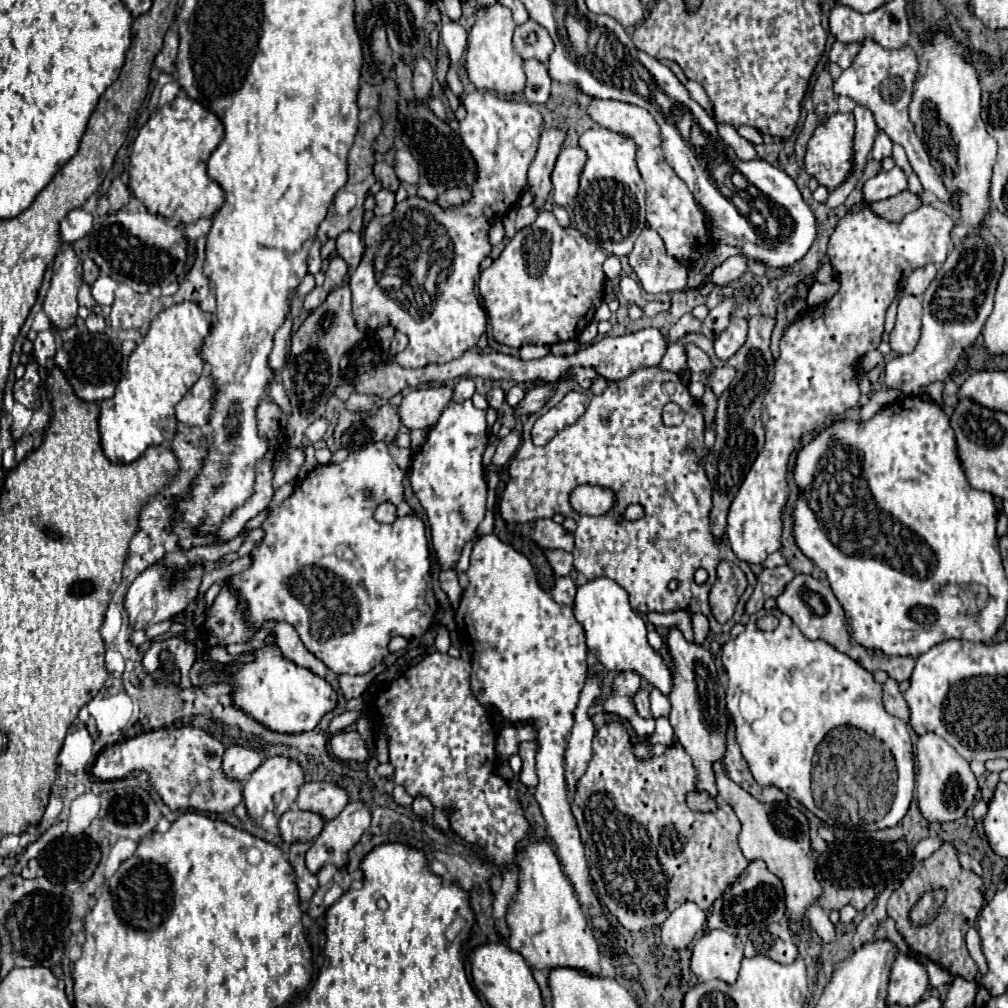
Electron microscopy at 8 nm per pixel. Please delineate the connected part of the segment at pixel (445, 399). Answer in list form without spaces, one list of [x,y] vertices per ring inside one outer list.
[[[439,386],[439,388],[425,388],[425,390],[411,390],[403,396],[399,406],[401,424],[409,430],[431,430],[441,412],[453,400],[453,388]]]

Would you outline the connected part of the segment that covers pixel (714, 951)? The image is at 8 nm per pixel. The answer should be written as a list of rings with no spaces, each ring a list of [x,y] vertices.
[[[709,930],[693,944],[691,972],[699,978],[699,982],[721,980],[725,984],[735,984],[741,960],[743,960],[743,942],[737,936],[723,930]]]

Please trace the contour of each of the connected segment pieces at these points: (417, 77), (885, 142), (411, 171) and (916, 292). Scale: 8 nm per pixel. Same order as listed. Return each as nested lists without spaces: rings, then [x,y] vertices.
[[[425,58],[415,60],[415,66],[413,66],[413,90],[415,90],[415,96],[419,100],[429,98],[429,94],[433,90],[433,82],[435,82],[433,66]]]
[[[879,132],[879,136],[875,138],[875,144],[873,144],[873,152],[871,152],[873,158],[883,160],[883,158],[891,156],[891,146],[893,146],[891,138],[885,132]]]
[[[397,150],[395,154],[395,172],[401,182],[417,184],[419,182],[419,164],[407,150]]]
[[[927,264],[927,266],[915,270],[915,272],[909,276],[909,280],[907,280],[905,292],[913,294],[913,296],[923,296],[923,292],[925,292],[925,290],[929,288],[929,284],[933,282],[935,274],[937,274],[935,264]]]

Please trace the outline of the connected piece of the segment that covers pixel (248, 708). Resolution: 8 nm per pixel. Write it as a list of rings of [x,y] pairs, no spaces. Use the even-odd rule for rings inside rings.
[[[267,638],[267,644],[257,650],[257,660],[243,666],[233,666],[235,690],[233,702],[243,708],[249,716],[253,716],[263,726],[277,732],[309,732],[319,720],[337,706],[337,692],[329,682],[311,674],[307,668],[299,668],[287,658],[281,656],[277,646],[273,646],[273,638]]]

